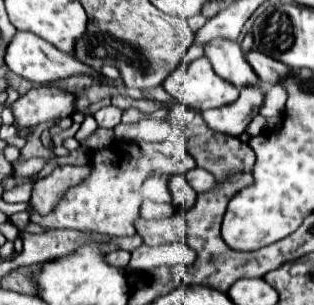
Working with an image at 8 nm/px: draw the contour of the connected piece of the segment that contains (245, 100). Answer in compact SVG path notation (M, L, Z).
M247 85L241 89L241 95L231 105L223 105L219 109L209 109L203 113L203 119L211 129L223 131L227 135L241 135L251 119L259 113L265 101L265 91L261 85Z

